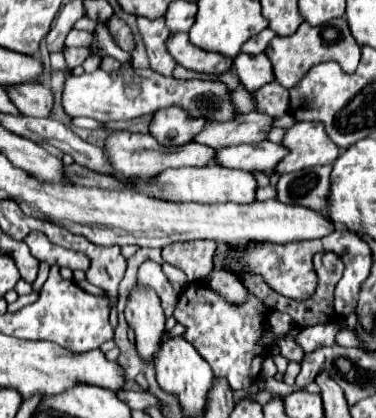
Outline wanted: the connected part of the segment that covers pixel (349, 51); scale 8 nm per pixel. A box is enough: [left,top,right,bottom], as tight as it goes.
[264,19,360,89]

